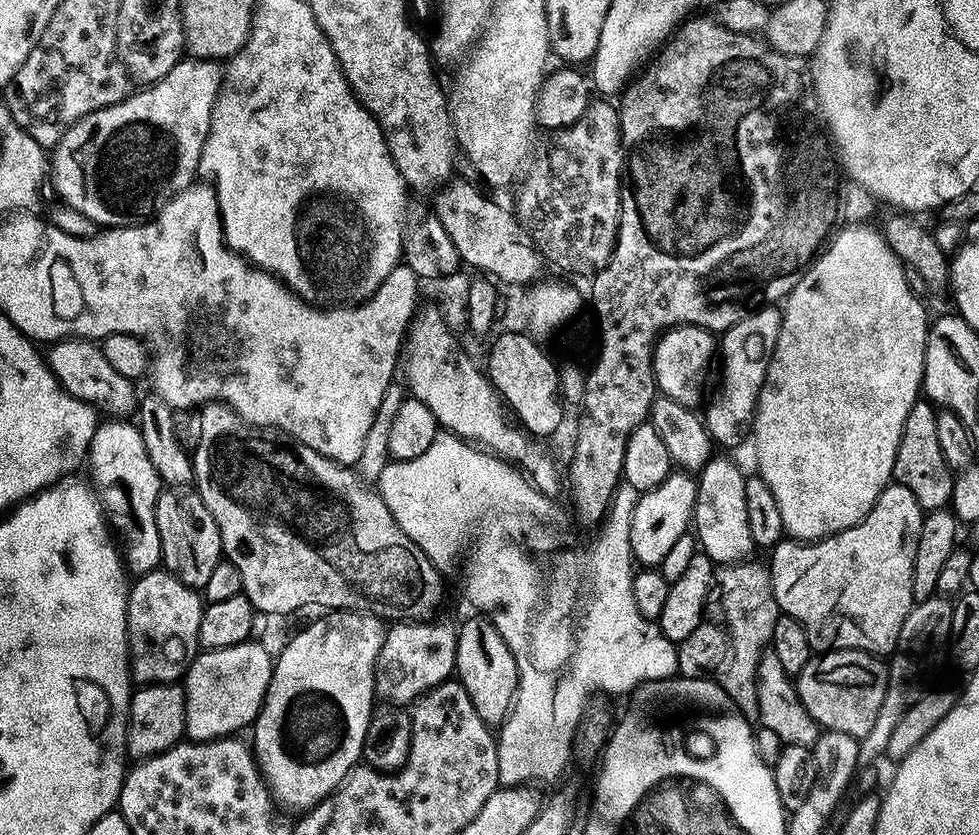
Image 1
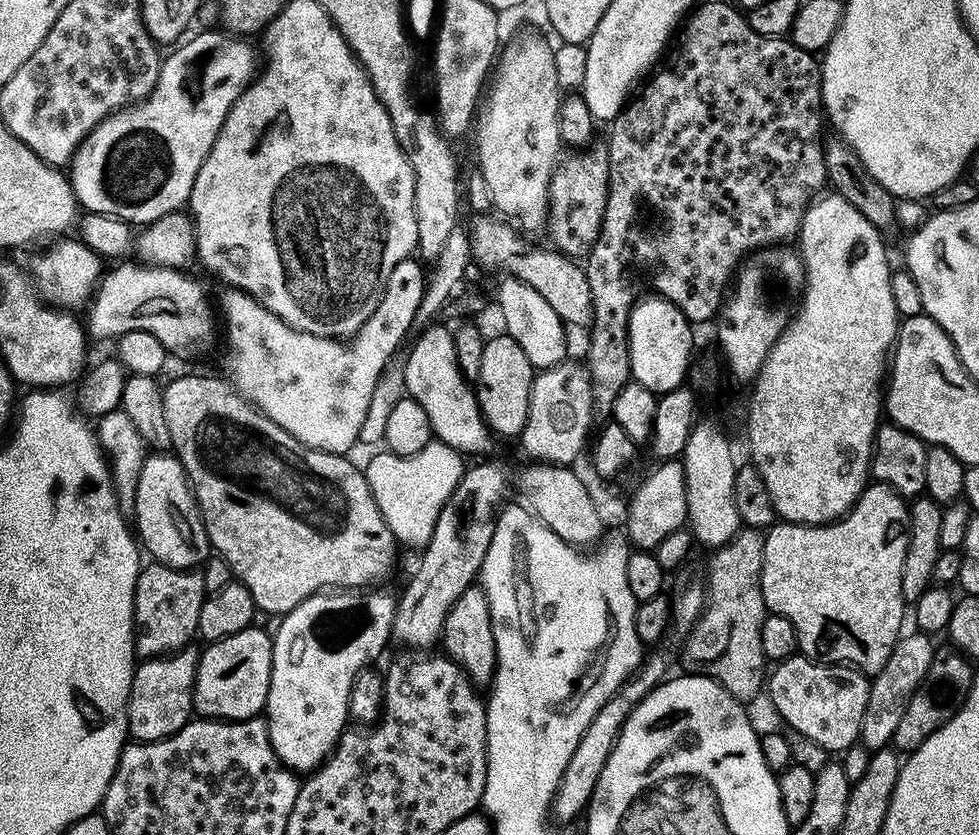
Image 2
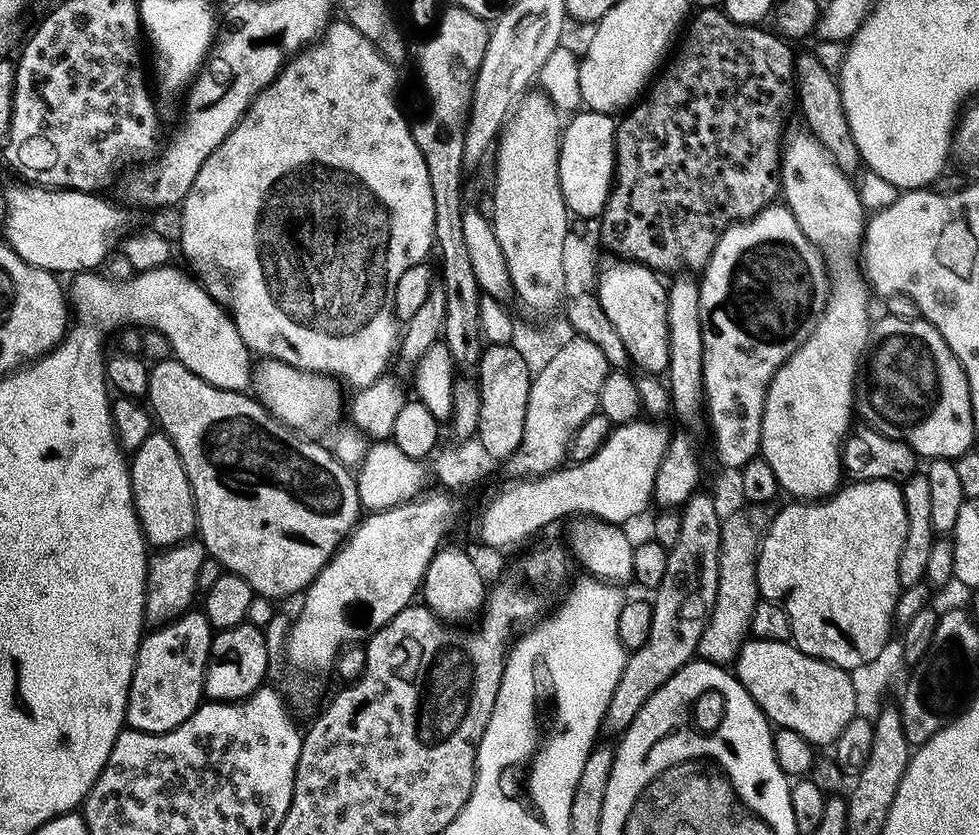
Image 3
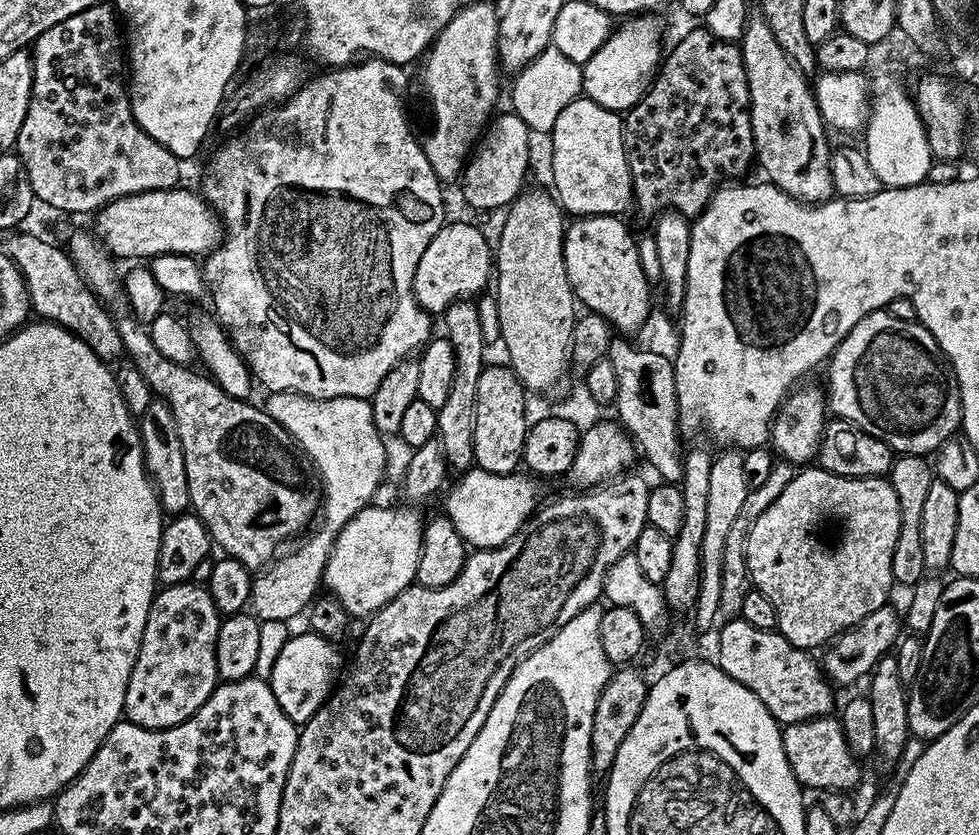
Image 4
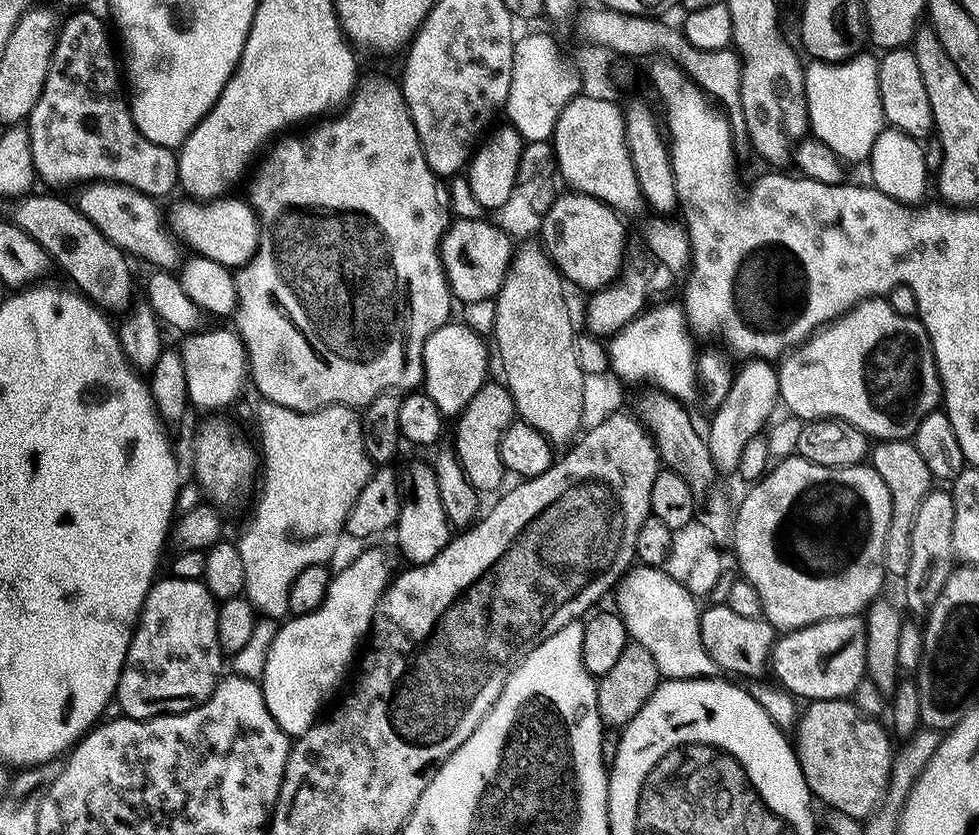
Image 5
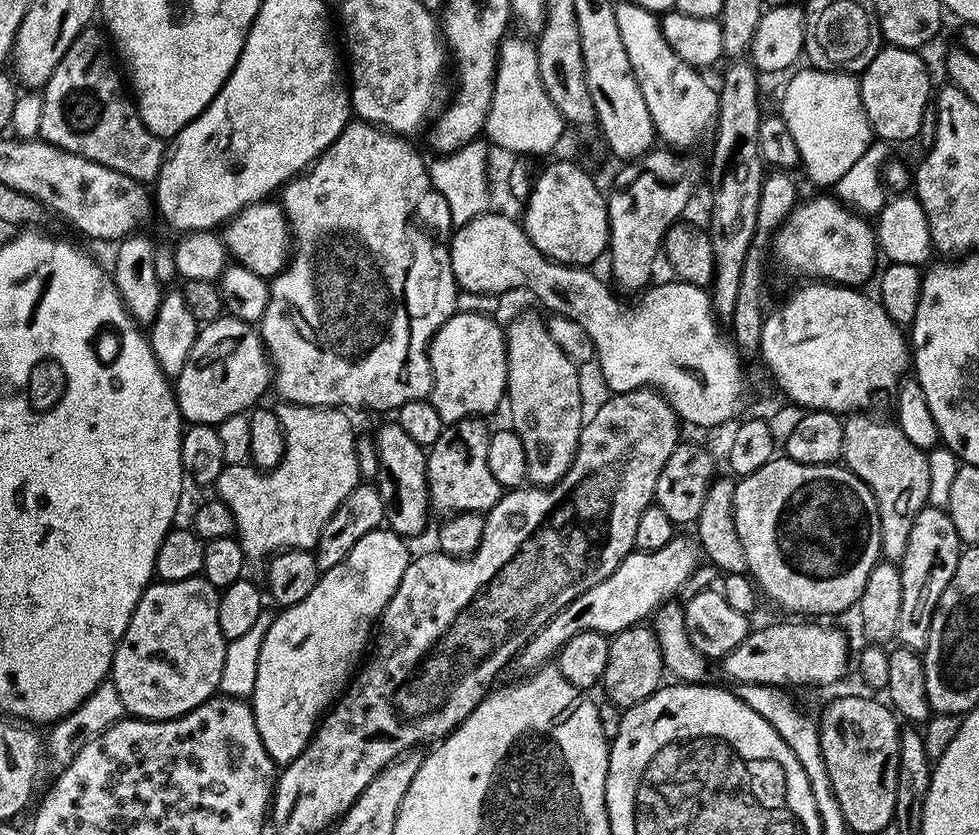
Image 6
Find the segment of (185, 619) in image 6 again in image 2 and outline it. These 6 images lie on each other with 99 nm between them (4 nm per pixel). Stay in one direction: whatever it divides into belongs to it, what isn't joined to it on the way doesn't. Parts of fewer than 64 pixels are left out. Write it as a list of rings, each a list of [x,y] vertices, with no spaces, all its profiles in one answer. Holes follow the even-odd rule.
[[[183,647],[178,652],[144,658],[132,673],[132,692],[128,696],[128,734],[133,741],[165,740],[193,719],[192,688],[196,685],[197,649]]]

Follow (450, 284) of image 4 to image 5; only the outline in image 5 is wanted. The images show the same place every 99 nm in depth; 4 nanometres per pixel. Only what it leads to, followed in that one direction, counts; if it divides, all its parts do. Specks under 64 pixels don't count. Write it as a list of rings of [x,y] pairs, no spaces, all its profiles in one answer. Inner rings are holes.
[[[477,218],[475,220],[457,219],[457,224],[449,223],[440,242],[440,260],[444,264],[444,276],[448,287],[457,301],[473,304],[479,300],[491,300],[500,291],[508,266],[512,263],[514,240],[496,227],[491,219]]]

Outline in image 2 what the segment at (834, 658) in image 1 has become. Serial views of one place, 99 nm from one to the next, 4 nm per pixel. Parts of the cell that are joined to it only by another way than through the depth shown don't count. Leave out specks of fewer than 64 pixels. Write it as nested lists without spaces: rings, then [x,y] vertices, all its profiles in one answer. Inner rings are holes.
[[[793,654],[777,663],[772,677],[766,680],[768,692],[772,695],[772,704],[776,712],[793,728],[793,733],[810,738],[818,746],[822,746],[825,753],[844,752],[852,743],[861,739],[860,727],[869,694],[869,677],[852,666],[830,664],[809,660],[803,654]]]

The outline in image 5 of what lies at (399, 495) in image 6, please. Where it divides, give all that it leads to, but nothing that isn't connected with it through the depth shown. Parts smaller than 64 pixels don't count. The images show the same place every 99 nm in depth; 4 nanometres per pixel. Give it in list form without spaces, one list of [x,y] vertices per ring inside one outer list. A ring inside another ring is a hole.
[[[416,460],[402,472],[402,499],[400,516],[394,527],[400,552],[408,559],[409,565],[425,564],[434,559],[448,545],[450,525],[446,510],[442,510],[442,497],[438,495],[436,472],[431,463]]]

